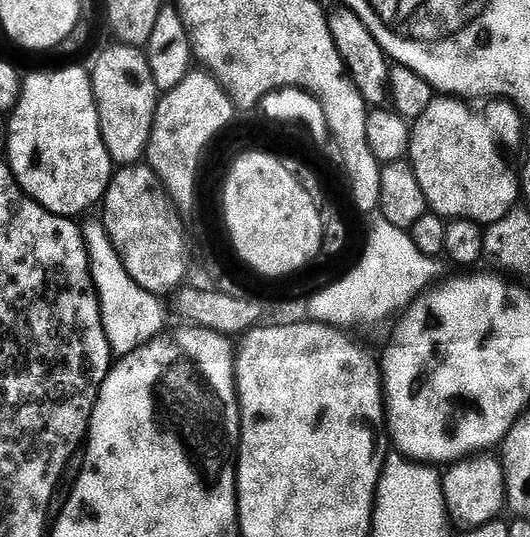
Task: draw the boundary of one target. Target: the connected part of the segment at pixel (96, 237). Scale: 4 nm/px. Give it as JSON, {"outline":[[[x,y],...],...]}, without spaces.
{"outline":[[[103,219],[83,221],[82,231],[108,344],[117,357],[128,356],[135,348],[148,344],[165,331],[161,297],[146,291],[130,278],[122,258],[118,258],[118,250],[114,250],[114,242],[110,242],[106,234]]]}

